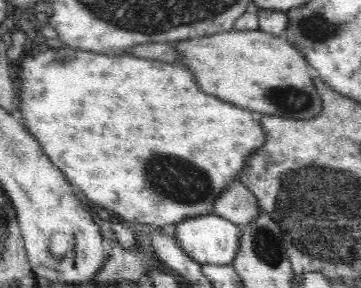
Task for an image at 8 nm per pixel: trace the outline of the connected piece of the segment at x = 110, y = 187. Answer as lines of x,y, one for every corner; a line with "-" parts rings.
57,47
41,50
38,54
23,57
18,62
19,86
16,108
21,112
23,122
30,132
43,147
45,154
51,162
63,171
65,178
73,185
77,185
85,202
93,207
103,207
113,211
125,221
140,222
154,227
163,227
166,224
176,224
182,220
198,217
211,213
213,204
219,194
231,184
237,181
238,174
247,166
247,158
251,156
265,142
265,131
259,125
257,114
249,109
237,108
229,102
223,102
215,96
206,94
195,82
195,75
187,70
181,63
155,62
147,58
133,55
109,55
103,53
87,52
75,47

